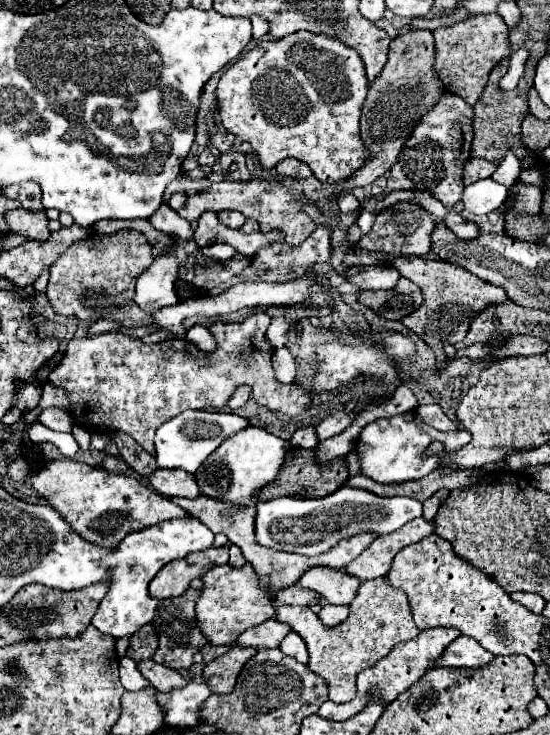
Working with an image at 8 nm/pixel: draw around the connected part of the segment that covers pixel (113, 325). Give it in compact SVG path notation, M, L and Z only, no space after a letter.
M99 320L99 322L95 322L91 328L89 328L89 332L91 334L103 334L103 332L109 332L109 330L119 330L121 328L121 324L117 324L117 322L109 322L109 320Z

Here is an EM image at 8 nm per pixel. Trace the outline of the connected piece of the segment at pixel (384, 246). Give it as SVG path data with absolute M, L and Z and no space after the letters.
M397 202L377 214L377 220L369 234L361 236L361 240L355 244L369 252L385 252L393 256L427 256L431 252L431 234L435 230L433 216L423 210L417 202Z

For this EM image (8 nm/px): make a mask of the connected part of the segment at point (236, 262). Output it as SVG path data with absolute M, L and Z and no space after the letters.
M235 252L229 260L217 260L217 264L225 266L225 268L229 268L233 272L243 272L247 266L251 266L251 260L249 260L249 256L241 254L241 252Z

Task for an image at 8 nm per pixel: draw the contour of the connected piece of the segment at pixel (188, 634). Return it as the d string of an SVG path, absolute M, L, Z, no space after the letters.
M187 588L187 592L177 596L177 598L159 600L159 606L157 606L153 622L151 622L157 636L159 636L159 648L153 656L153 660L157 664L165 664L165 666L175 668L175 670L189 668L193 664L193 654L199 652L209 642L203 636L203 632L197 628L197 622L195 622L195 600L199 598L199 594L201 594L199 590Z

